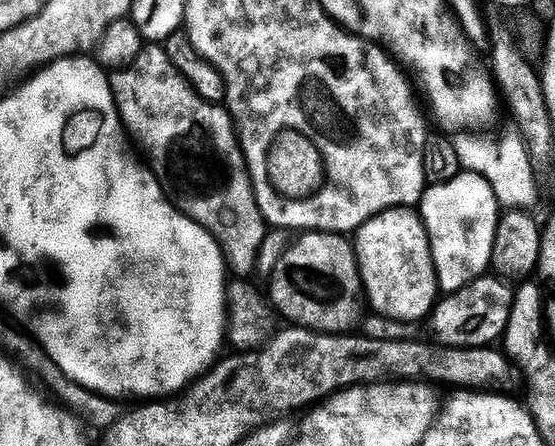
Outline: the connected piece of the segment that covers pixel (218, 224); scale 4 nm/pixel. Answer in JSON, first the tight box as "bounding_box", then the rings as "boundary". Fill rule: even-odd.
{"bounding_box":[110,44,270,275],"boundary":[[[160,44],[145,45],[131,67],[117,69],[110,81],[127,133],[148,149],[150,157],[157,158],[174,177],[180,178],[176,182],[180,189],[179,209],[216,239],[231,273],[232,270],[236,273],[233,275],[255,275],[259,250],[270,226],[265,211],[264,214],[260,211],[260,202],[252,187],[252,174],[248,171],[249,159],[244,147],[240,145],[240,135],[232,121],[232,115],[223,105],[202,100],[202,96],[198,96],[198,92],[194,92],[192,85],[178,72],[178,68],[174,68],[167,49]]]}

